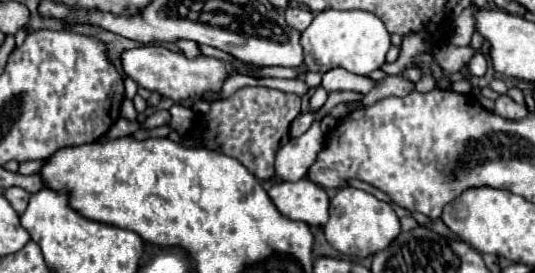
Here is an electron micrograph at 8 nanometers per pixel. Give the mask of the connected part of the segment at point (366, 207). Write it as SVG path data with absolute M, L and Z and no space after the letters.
M343 187L331 199L329 221L325 223L323 231L329 245L339 253L353 257L369 257L391 245L391 241L401 233L401 223L391 203L377 199L367 191L355 187Z

